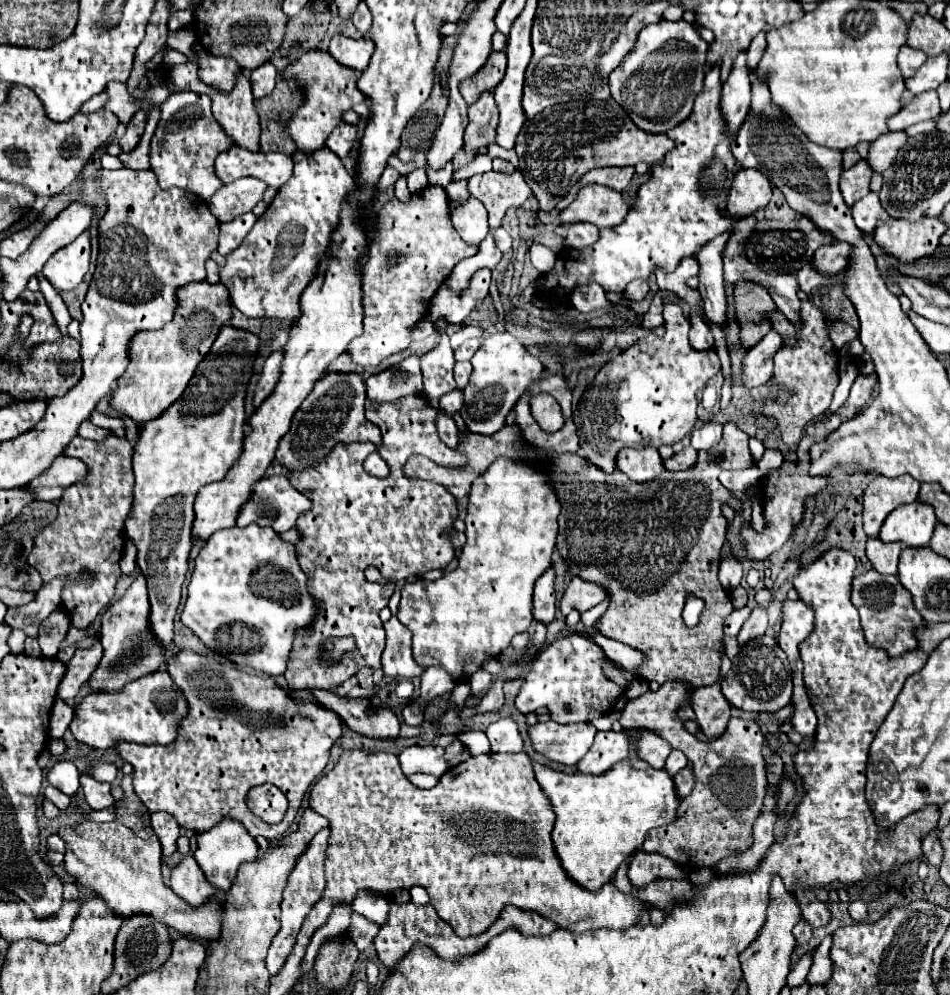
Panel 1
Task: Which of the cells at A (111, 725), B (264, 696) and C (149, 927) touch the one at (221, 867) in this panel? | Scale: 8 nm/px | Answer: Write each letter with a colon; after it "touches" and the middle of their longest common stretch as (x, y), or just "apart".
A: apart
B: touches (233, 820)
C: apart

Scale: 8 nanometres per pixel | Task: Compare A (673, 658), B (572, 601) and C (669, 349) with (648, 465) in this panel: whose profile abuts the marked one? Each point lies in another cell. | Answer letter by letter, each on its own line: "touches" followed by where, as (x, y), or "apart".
A: touches (631, 479)
B: apart
C: touches (632, 448)

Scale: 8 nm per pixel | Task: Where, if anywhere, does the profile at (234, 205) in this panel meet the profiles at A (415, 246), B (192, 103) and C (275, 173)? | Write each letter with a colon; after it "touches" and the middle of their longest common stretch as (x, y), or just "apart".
A: apart
B: touches (215, 192)
C: touches (249, 176)

